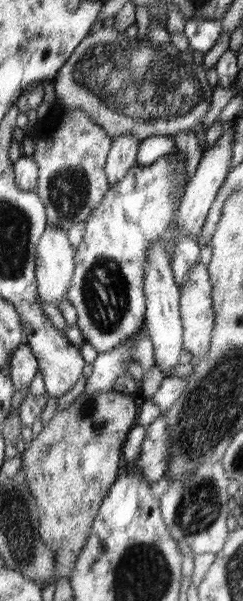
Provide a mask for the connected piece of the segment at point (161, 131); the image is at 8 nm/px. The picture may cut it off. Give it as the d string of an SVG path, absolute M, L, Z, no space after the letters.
M111 27L101 28L84 38L76 53L68 59L67 64L61 68L60 73L56 74L56 78L52 82L55 85L55 95L57 96L55 110L62 108L65 104L67 107L83 109L93 121L97 121L107 131L111 138L123 135L136 135L142 141L152 136L171 136L172 134L177 134L177 132L183 132L183 130L192 131L194 126L201 124L203 117L209 112L212 104L212 93L215 88L209 84L205 73L206 70L201 66L198 57L191 51L181 52L174 45L154 44L148 38L141 40L137 38L129 39L123 33L117 32Z

